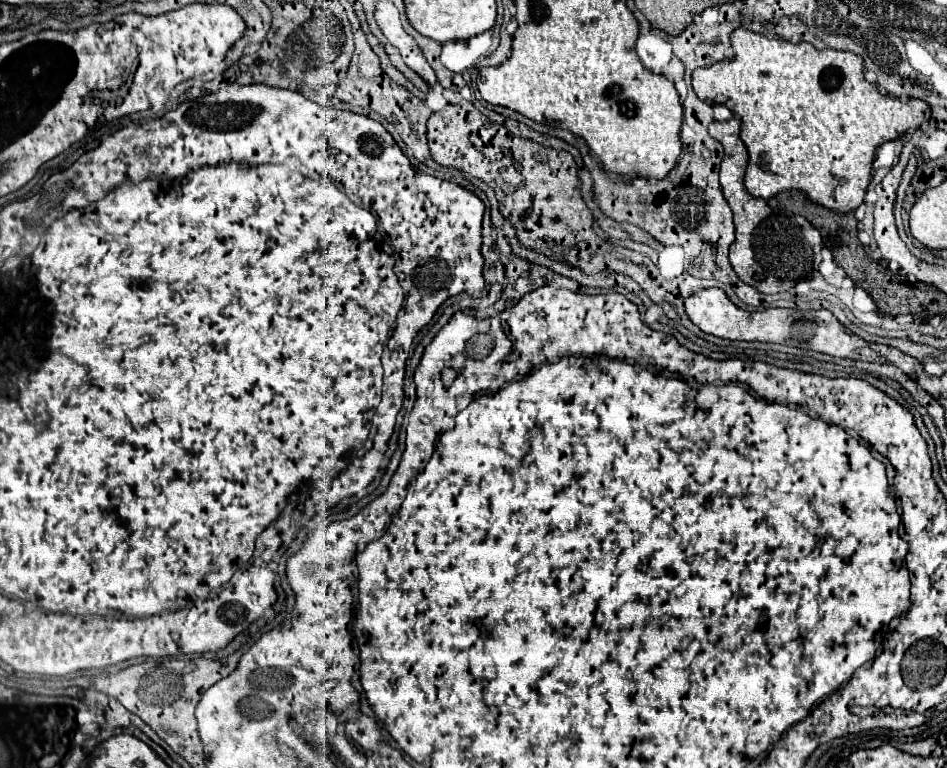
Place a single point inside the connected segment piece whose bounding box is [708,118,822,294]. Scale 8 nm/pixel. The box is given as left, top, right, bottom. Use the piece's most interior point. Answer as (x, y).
(773, 251)

